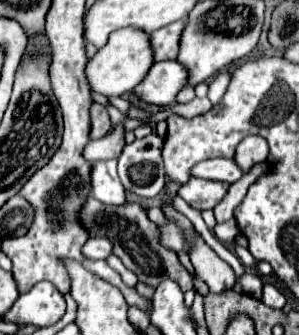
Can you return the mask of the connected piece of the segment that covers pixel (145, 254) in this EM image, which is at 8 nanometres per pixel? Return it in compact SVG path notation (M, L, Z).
M88 196L78 214L78 220L90 232L92 238L96 238L96 236L108 238L112 242L114 256L118 256L122 260L122 264L138 276L140 282L158 286L162 280L172 278L182 286L184 292L194 288L190 272L180 264L178 256L170 254L170 250L160 242L158 226L148 218L146 210L140 204L126 202L122 206L106 206L106 204L98 202L96 198Z

